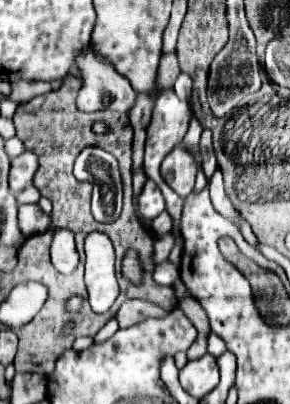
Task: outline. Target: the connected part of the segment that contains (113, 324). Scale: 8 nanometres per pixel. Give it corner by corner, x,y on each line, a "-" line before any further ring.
112,318
112,320
108,320
106,326
104,326
96,336
94,336
94,340
96,340
96,342
104,342
104,340
110,338
116,330
118,330
118,322
116,322
116,318

